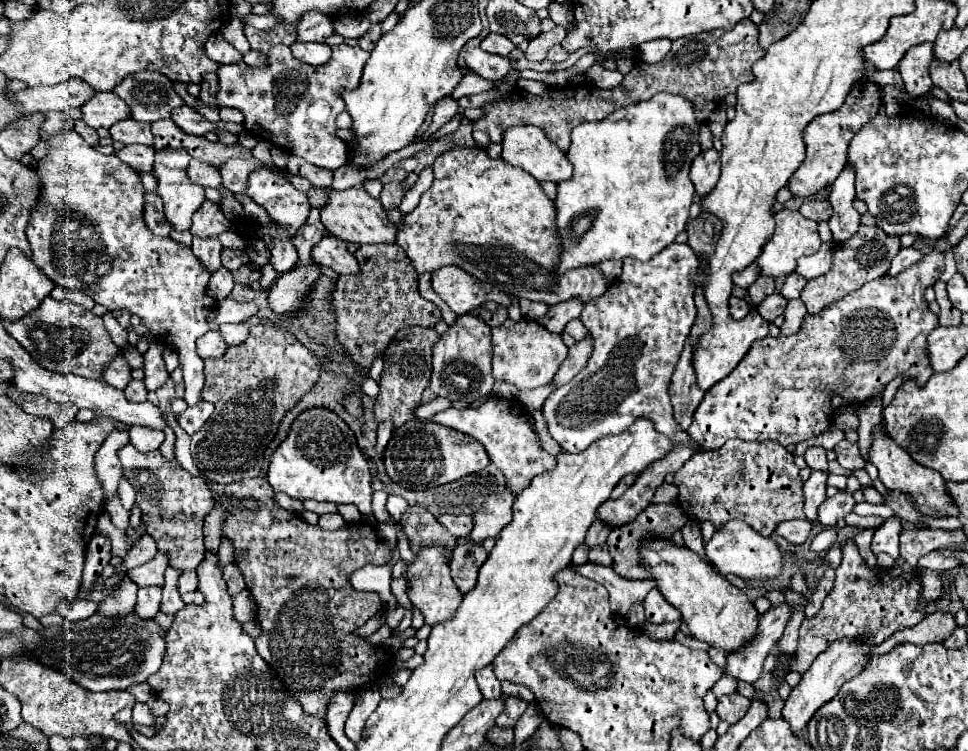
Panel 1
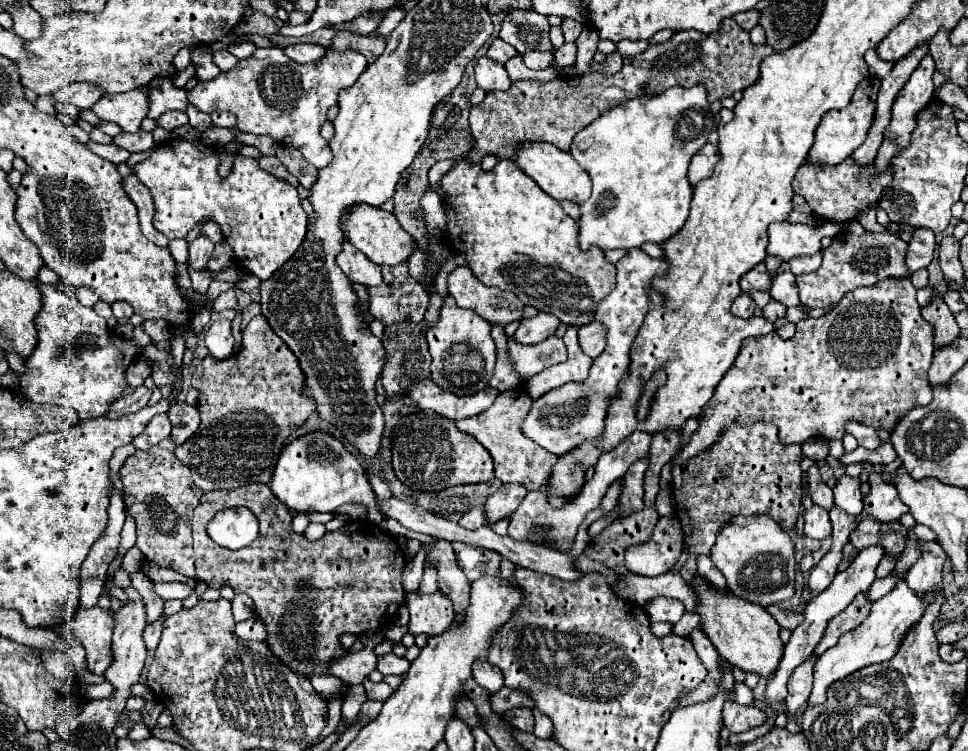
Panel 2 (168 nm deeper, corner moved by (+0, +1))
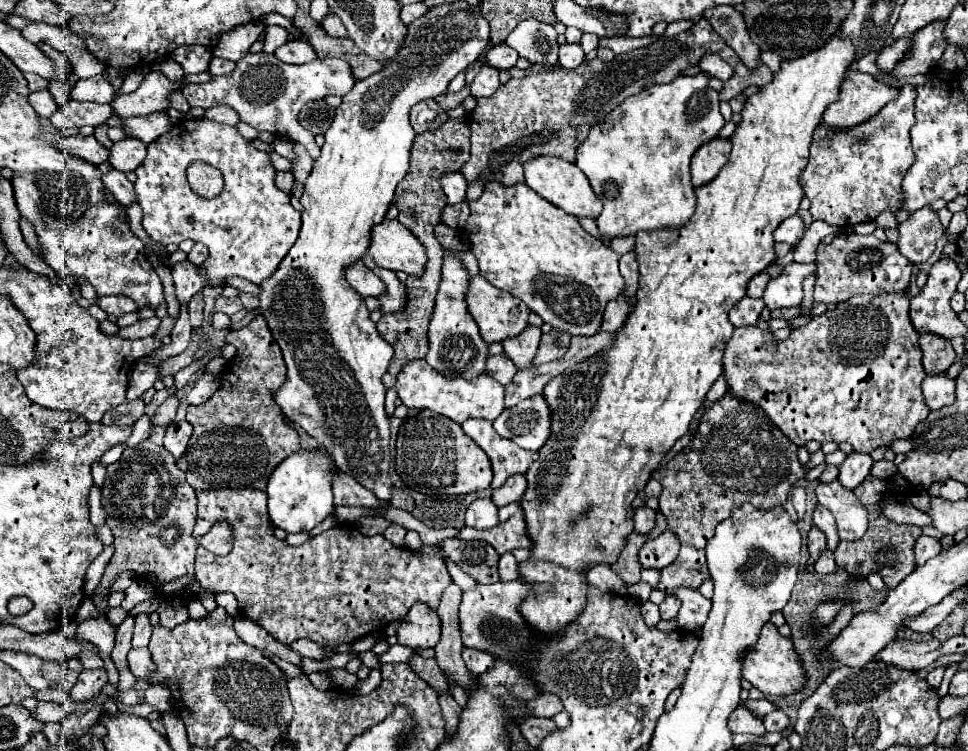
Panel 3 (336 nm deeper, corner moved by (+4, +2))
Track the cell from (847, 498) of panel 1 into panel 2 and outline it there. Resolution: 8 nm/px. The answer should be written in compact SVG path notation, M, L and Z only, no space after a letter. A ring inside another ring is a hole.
M847 474L837 480L837 486L833 488L835 492L835 506L845 510L851 516L857 516L863 508L863 496L859 492L859 478L849 478Z

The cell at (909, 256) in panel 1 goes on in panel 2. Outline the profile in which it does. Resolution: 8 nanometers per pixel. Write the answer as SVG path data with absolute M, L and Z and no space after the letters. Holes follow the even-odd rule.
M919 228L913 232L913 238L909 242L907 248L907 256L905 256L905 264L909 268L909 272L915 272L919 268L927 268L929 262L933 260L933 252L935 252L935 234L929 232L929 228Z

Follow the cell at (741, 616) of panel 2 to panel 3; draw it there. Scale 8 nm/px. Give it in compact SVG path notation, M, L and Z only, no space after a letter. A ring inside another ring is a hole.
M765 623L759 641L753 649L745 653L743 659L743 677L751 681L753 687L757 687L765 695L791 695L805 687L805 669L801 663L801 657L797 655L793 641L783 637L773 623Z

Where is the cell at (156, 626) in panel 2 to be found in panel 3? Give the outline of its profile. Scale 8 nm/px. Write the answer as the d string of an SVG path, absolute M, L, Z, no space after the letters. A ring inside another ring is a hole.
M147 647L131 649L129 655L127 655L127 661L129 661L129 669L131 669L131 673L135 675L135 679L149 681L151 673L155 671L155 663L153 663L151 653L149 653Z

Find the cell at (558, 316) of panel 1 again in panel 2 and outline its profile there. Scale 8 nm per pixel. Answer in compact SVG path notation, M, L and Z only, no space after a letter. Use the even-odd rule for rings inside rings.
M539 312L533 318L523 318L521 326L515 332L515 340L519 340L521 344L535 344L535 342L543 342L545 338L553 336L555 330L559 328L559 318L555 318L553 314L543 314Z

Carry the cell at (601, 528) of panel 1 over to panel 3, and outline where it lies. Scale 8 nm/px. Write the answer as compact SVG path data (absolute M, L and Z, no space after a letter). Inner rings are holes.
M721 374L720 377L716 380L716 382L713 384L711 389L708 391L705 401L704 401L704 408L708 409L715 403L715 401L718 401L725 395L727 392L728 386L726 382L726 378L724 374Z

